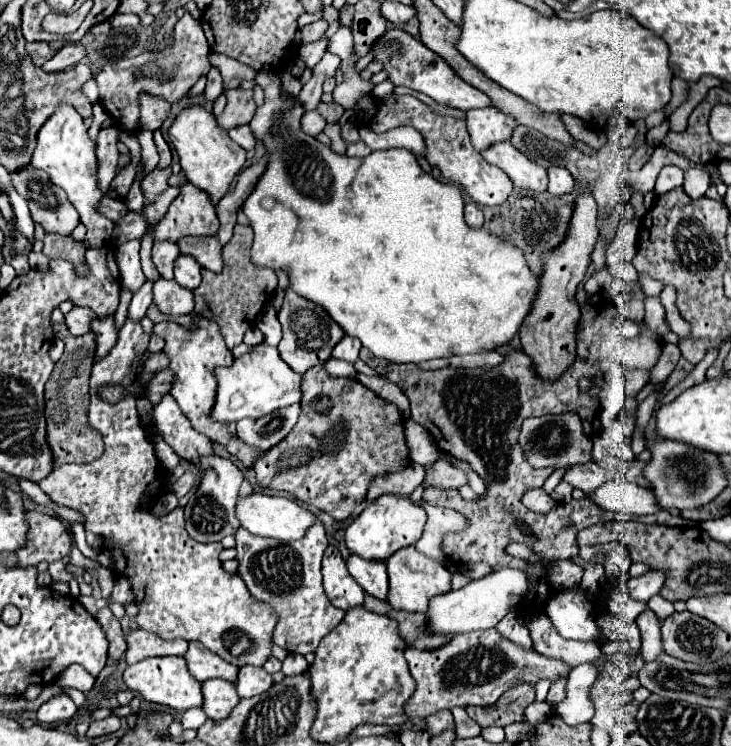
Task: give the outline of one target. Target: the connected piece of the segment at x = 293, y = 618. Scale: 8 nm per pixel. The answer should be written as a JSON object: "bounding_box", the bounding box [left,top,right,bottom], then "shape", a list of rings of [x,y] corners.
{"bounding_box":[237,521,345,655],"shape":[[[315,521],[315,525],[307,531],[307,537],[303,537],[303,541],[289,541],[289,543],[281,543],[275,539],[265,539],[265,537],[257,537],[247,533],[247,529],[239,529],[237,535],[237,561],[239,561],[239,575],[245,581],[247,589],[251,591],[251,595],[255,595],[259,601],[269,603],[277,613],[279,613],[279,623],[275,627],[275,643],[283,649],[287,649],[289,653],[299,653],[299,655],[307,655],[307,653],[315,653],[319,641],[331,631],[335,629],[343,617],[345,611],[335,609],[329,601],[327,595],[323,593],[323,583],[321,583],[321,557],[323,551],[327,549],[327,537],[325,537],[325,529],[321,525],[321,521]]]}

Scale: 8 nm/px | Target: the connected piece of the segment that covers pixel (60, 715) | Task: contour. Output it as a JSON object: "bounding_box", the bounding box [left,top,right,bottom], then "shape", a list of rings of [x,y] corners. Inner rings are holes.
{"bounding_box":[37,697,77,723],"shape":[[[53,697],[39,707],[37,721],[39,723],[55,723],[55,721],[73,717],[75,711],[77,711],[77,707],[71,701],[71,697]]]}

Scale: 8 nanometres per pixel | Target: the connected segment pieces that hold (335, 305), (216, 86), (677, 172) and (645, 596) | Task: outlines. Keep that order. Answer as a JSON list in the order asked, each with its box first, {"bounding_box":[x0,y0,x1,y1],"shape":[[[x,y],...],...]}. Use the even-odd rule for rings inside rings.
[{"bounding_box":[243,73,539,363],"shape":[[[261,73],[255,77],[259,87],[265,91],[265,103],[257,109],[251,125],[251,131],[257,135],[257,139],[263,139],[265,149],[271,157],[271,163],[267,165],[267,171],[259,179],[259,185],[255,191],[247,197],[243,205],[243,213],[251,219],[251,227],[255,231],[255,241],[251,247],[251,257],[257,265],[269,267],[269,269],[283,269],[289,275],[291,289],[299,293],[305,299],[315,301],[327,313],[343,327],[347,335],[355,335],[363,347],[367,347],[375,357],[387,359],[391,363],[421,363],[429,359],[439,357],[451,357],[451,355],[467,355],[467,353],[483,353],[483,351],[495,351],[499,347],[509,345],[521,331],[525,317],[529,315],[535,295],[539,291],[539,279],[531,273],[523,251],[517,249],[509,239],[503,239],[499,235],[489,233],[485,227],[473,229],[463,219],[463,199],[461,191],[455,185],[439,183],[431,175],[423,173],[415,155],[407,149],[383,149],[373,151],[371,155],[359,159],[359,157],[347,157],[333,153],[327,145],[319,143],[315,137],[305,135],[301,131],[301,117],[303,111],[299,105],[295,105],[293,95],[289,101],[281,101],[281,79],[277,73]]]},{"bounding_box":[205,67,223,101],"shape":[[[217,67],[211,69],[211,73],[207,75],[207,87],[205,87],[205,99],[207,101],[215,101],[219,95],[223,93],[223,79]]]},{"bounding_box":[655,165,683,195],"shape":[[[667,165],[661,169],[659,177],[657,177],[657,183],[655,183],[655,195],[661,195],[661,193],[667,193],[675,187],[681,187],[683,185],[683,171],[675,165]]]},{"bounding_box":[627,571,665,601],"shape":[[[649,571],[641,577],[631,577],[627,581],[629,593],[633,595],[633,599],[639,599],[639,601],[649,601],[653,595],[657,595],[661,591],[663,585],[665,585],[663,571]]]}]

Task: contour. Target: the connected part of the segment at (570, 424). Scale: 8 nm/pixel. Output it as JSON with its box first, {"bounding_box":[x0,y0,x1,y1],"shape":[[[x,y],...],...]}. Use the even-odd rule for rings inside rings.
{"bounding_box":[519,413,593,467],"shape":[[[575,413],[553,415],[553,417],[531,417],[523,421],[519,443],[527,453],[527,461],[535,467],[571,467],[577,463],[593,461],[593,441],[583,435],[581,419]]]}

